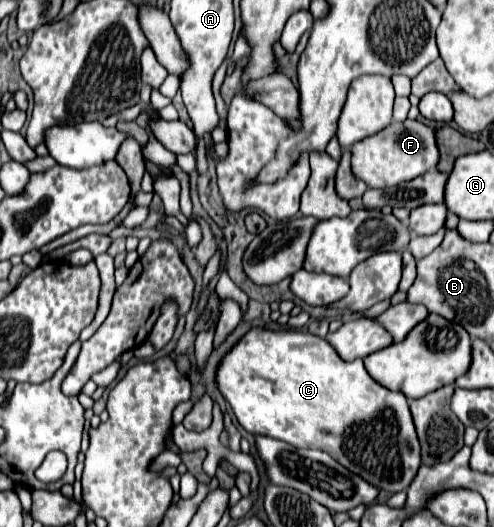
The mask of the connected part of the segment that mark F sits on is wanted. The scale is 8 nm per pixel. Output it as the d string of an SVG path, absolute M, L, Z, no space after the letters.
M418 120L392 122L384 130L366 140L360 140L352 146L352 174L358 180L364 180L370 188L388 188L400 182L408 182L424 172L430 172L438 164L438 148L434 138L434 128L424 126Z

